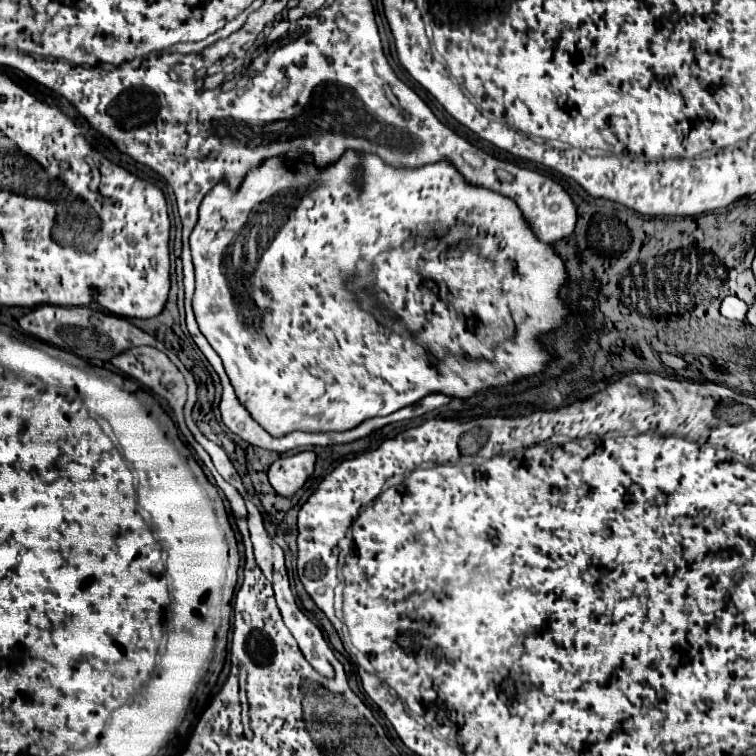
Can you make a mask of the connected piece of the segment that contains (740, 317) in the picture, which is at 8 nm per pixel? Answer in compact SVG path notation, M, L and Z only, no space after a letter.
M726 297L720 305L720 313L728 319L736 319L736 321L744 321L746 319L746 311L748 311L748 305L738 299L738 297Z

